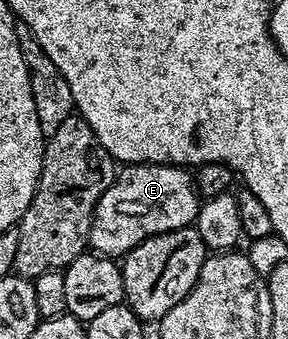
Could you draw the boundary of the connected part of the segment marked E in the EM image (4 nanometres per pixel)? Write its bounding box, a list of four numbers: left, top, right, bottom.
[90,162,201,256]

